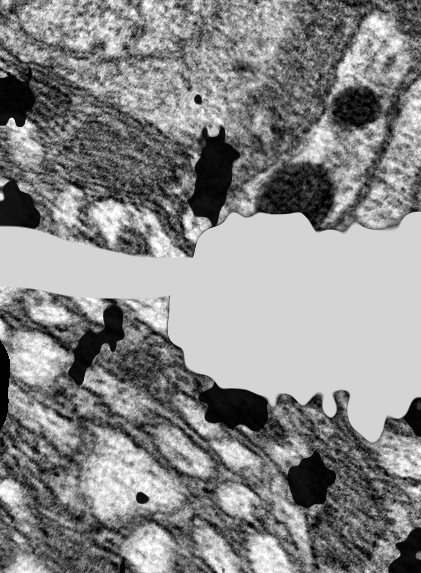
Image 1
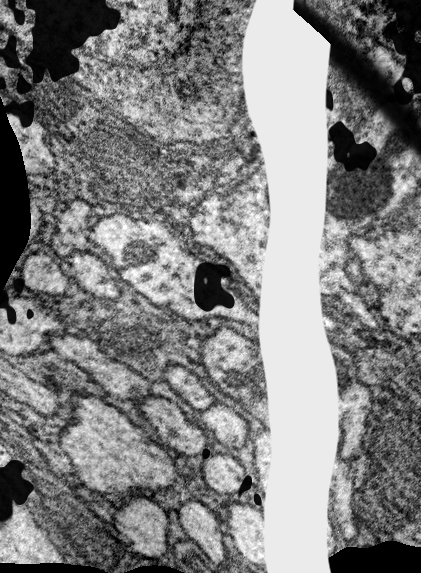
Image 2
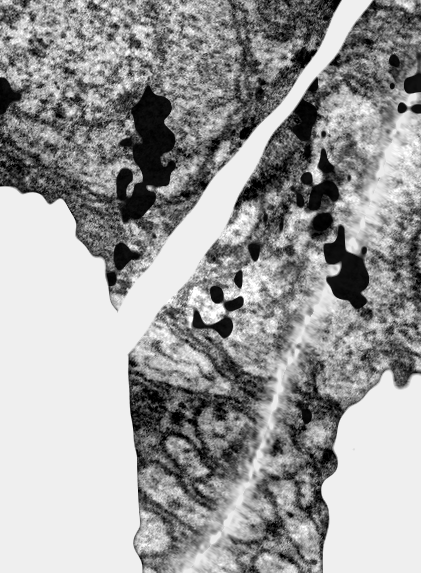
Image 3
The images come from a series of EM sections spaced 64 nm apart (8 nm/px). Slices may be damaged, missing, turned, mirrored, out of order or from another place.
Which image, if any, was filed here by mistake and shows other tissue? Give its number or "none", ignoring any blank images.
none

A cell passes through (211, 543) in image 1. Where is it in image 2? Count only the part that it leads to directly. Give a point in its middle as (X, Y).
(198, 522)

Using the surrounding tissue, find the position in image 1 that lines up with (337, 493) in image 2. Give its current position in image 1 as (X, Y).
(290, 527)

